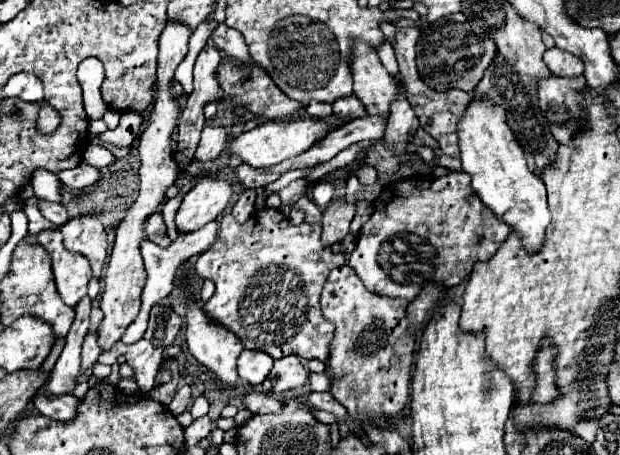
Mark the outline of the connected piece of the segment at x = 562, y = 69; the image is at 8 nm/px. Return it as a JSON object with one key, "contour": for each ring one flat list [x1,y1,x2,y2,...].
{"contour":[[556,46,546,50,544,62,546,62,546,66,552,74,558,74,558,76,564,76,564,78,580,76,584,72,584,62,578,56,564,52]]}

